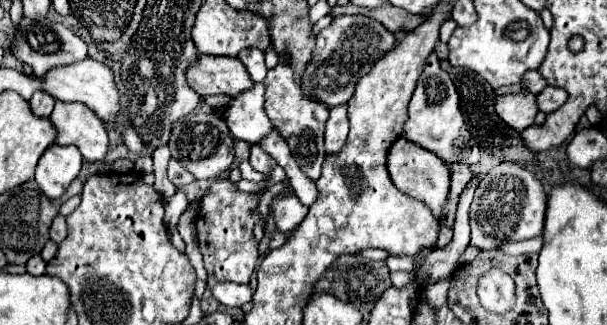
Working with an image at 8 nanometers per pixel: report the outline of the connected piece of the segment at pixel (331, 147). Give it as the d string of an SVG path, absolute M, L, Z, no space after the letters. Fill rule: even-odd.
M346 103L332 107L330 109L330 117L326 121L326 151L328 153L336 153L342 149L344 141L348 135L348 111L346 111Z

